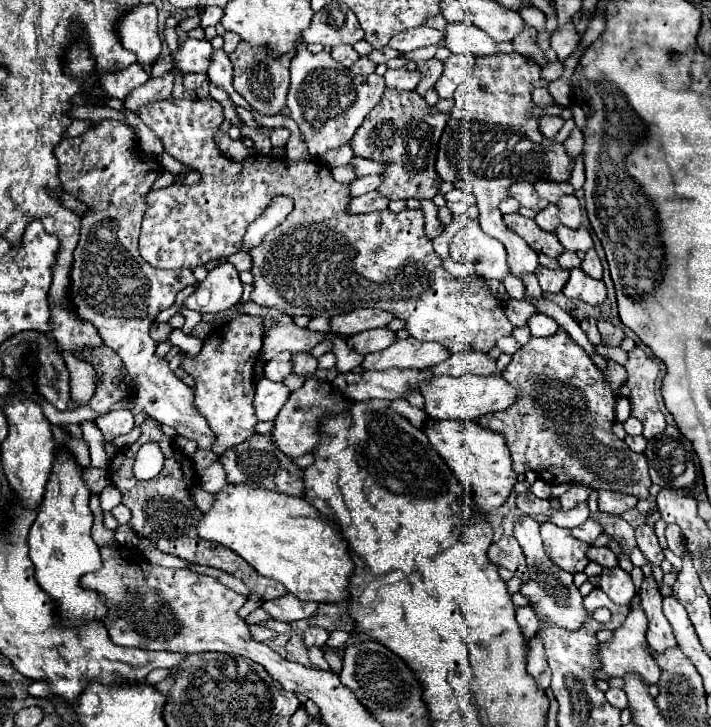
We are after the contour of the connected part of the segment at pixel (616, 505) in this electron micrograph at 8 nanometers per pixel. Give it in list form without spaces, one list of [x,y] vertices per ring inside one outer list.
[[[600,490],[598,492],[598,506],[600,512],[608,512],[608,514],[622,514],[624,510],[630,510],[636,506],[636,498],[626,496],[622,492],[612,492],[612,490]]]

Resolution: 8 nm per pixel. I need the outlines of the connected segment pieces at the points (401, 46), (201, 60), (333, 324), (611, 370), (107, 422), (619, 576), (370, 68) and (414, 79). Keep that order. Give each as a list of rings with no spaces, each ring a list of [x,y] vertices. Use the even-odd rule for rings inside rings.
[[[418,26],[418,28],[412,28],[412,30],[404,30],[400,34],[396,34],[388,46],[398,50],[400,54],[408,54],[412,50],[418,50],[418,48],[424,48],[424,46],[430,46],[430,44],[436,44],[444,38],[444,34],[440,30],[432,30],[428,26]]]
[[[188,38],[172,56],[182,72],[206,72],[212,62],[212,50],[214,48],[208,40]]]
[[[376,308],[352,310],[348,314],[340,314],[340,316],[330,318],[330,332],[350,336],[350,334],[358,334],[358,332],[372,330],[372,328],[384,328],[392,318],[394,316],[390,312],[376,310]]]
[[[609,361],[607,363],[606,371],[604,372],[604,376],[606,376],[606,382],[610,384],[610,388],[612,388],[612,392],[618,396],[618,388],[626,382],[626,370],[624,370],[624,367],[614,366],[611,365],[611,363],[615,363],[612,361]]]
[[[118,410],[118,412],[108,412],[100,418],[96,418],[98,428],[102,430],[104,438],[128,434],[134,426],[134,414],[130,410]]]
[[[620,566],[616,568],[604,568],[600,574],[600,588],[608,594],[608,598],[614,604],[628,606],[634,598],[634,584],[628,572],[624,572]]]
[[[360,58],[352,68],[350,68],[354,74],[372,74],[376,70],[376,64],[370,62],[368,58]]]
[[[396,68],[396,70],[388,70],[384,74],[386,86],[396,88],[396,90],[416,90],[422,78],[424,78],[424,74],[418,68],[414,68],[414,70]]]

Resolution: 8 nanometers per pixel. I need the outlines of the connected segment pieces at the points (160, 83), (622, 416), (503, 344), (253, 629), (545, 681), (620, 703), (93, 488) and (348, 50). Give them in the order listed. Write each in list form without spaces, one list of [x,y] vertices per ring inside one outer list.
[[[166,72],[160,78],[150,78],[146,84],[142,84],[140,88],[136,88],[124,102],[126,108],[130,110],[138,110],[140,106],[152,102],[152,100],[164,100],[170,98],[172,92],[172,84],[174,84],[174,72]]]
[[[620,396],[618,402],[616,402],[616,420],[624,422],[628,418],[630,418],[630,402],[628,402],[628,398]]]
[[[506,336],[506,338],[500,338],[498,342],[496,342],[496,346],[500,348],[500,352],[502,354],[514,354],[518,348],[520,348],[520,344],[512,338],[512,336]]]
[[[260,624],[250,626],[250,634],[252,634],[252,638],[254,638],[254,640],[258,640],[258,642],[264,642],[264,640],[268,640],[268,638],[274,638],[274,636],[276,636],[276,632],[272,632],[272,630],[268,630],[266,626],[260,626]]]
[[[540,632],[530,640],[530,650],[528,650],[528,674],[534,676],[536,684],[540,686],[540,690],[548,690],[550,688],[550,668],[548,662],[544,658],[544,648],[542,648],[542,640],[540,640]]]
[[[610,688],[610,690],[606,692],[606,700],[608,700],[612,706],[620,708],[620,710],[624,710],[624,708],[628,706],[628,698],[624,696],[624,690],[622,690],[622,688]]]
[[[82,468],[82,478],[90,490],[90,494],[100,494],[108,484],[110,484],[110,474],[108,470],[100,470],[100,468]]]
[[[334,46],[332,48],[332,58],[336,60],[336,62],[340,62],[342,66],[352,66],[360,56],[358,56],[358,52],[352,48],[352,46]]]

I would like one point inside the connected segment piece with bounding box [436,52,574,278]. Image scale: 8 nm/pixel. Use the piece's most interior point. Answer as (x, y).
(492, 136)

